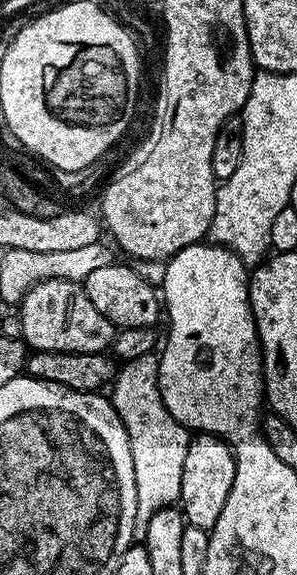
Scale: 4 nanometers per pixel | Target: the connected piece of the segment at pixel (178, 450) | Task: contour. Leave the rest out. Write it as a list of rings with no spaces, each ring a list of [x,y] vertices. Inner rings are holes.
[[[158,354],[126,360],[118,368],[113,380],[114,387],[115,392],[110,392],[109,398],[125,425],[133,453],[133,473],[137,481],[135,526],[146,529],[153,513],[179,502],[181,469],[185,466],[185,453],[189,449],[192,436],[188,428],[182,427],[169,413],[169,409],[165,409],[159,392]]]

